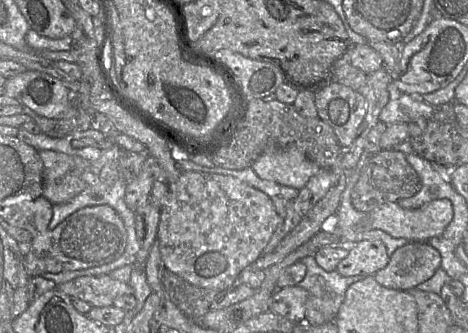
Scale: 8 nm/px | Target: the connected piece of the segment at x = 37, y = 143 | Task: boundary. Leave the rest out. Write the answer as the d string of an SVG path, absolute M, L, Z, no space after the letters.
M21 127L19 128L17 138L22 142L32 146L37 151L51 150L61 152L70 156L81 157L91 163L93 173L99 174L98 178L94 181L94 184L88 185L71 201L65 204L52 205L53 216L48 225L49 230L53 230L68 216L81 208L98 205L108 205L113 208L120 216L127 232L126 249L122 256L114 262L85 270L61 272L59 274L45 273L41 277L47 280L52 280L56 285L60 285L77 277L96 276L102 274L109 275L115 269L121 268L126 265L133 265L136 261L136 256L139 251L139 243L137 240L135 229L135 213L131 211L125 203L127 182L119 173L119 158L123 155L123 152L127 151L124 151L117 144L115 144L114 138L108 138L100 131L94 130L92 128L86 131L72 133L64 138L51 138L42 133L31 134Z

